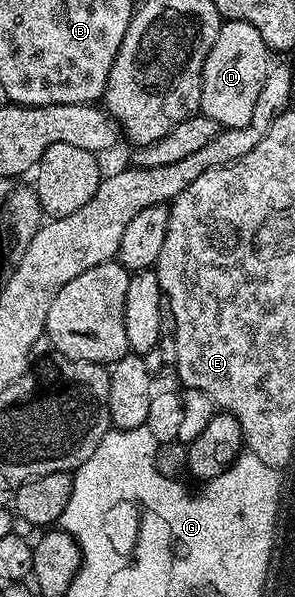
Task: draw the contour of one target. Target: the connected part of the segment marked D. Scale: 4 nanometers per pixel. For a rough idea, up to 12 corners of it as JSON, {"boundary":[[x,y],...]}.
{"boundary":[[222,22],[203,65],[200,114],[246,127],[269,72],[255,25]]}

